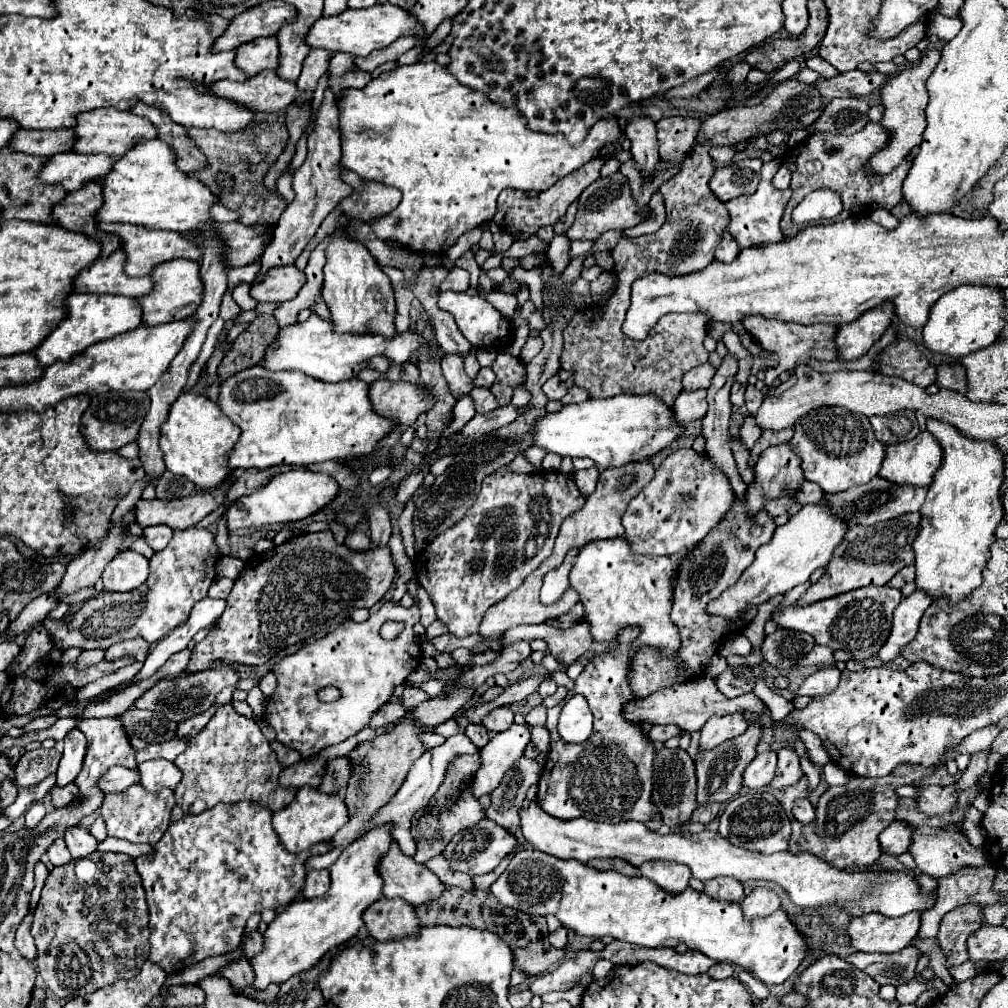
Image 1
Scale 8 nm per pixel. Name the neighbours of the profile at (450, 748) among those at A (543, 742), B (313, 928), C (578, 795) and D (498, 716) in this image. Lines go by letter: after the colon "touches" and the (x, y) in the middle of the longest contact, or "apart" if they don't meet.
A: apart
B: touches (391, 829)
C: apart
D: apart

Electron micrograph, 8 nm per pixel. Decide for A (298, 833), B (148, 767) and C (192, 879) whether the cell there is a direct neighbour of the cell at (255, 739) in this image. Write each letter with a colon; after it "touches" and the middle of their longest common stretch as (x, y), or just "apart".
A: touches (286, 804)
B: touches (181, 772)
C: touches (232, 803)

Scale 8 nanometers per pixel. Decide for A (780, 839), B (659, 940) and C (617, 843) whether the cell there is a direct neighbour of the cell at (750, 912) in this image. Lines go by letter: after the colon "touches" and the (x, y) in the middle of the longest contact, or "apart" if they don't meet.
A: apart
B: touches (756, 919)
C: touches (767, 884)

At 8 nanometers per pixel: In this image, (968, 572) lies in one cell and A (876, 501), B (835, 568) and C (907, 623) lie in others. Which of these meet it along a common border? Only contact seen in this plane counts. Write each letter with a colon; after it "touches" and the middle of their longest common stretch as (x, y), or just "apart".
A: touches (925, 498)
B: touches (917, 536)
C: touches (925, 594)

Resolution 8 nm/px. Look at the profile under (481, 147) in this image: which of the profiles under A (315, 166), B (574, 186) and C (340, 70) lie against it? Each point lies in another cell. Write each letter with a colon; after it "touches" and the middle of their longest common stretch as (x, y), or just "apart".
A: touches (338, 131)
B: touches (570, 172)
C: touches (356, 87)

